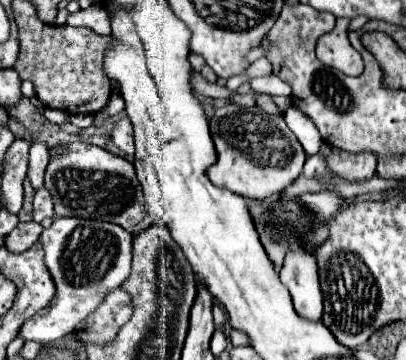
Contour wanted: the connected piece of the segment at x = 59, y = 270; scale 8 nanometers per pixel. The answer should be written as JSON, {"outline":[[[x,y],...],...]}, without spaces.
{"outline":[[[55,218],[53,224],[43,230],[41,244],[45,248],[45,264],[55,280],[57,294],[47,308],[27,320],[19,332],[23,340],[55,342],[71,334],[79,322],[83,322],[103,298],[119,288],[131,272],[131,242],[133,236],[121,226],[101,220],[83,218]]]}

